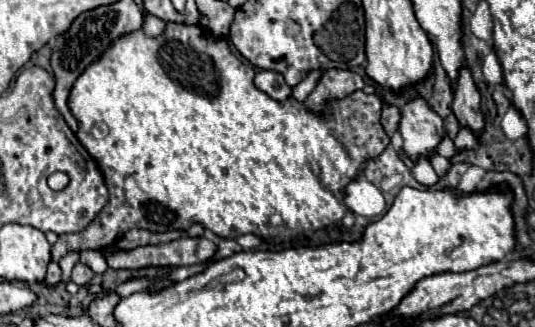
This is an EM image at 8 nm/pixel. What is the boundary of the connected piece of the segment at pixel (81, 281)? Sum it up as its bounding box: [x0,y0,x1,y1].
[71,263,95,287]

